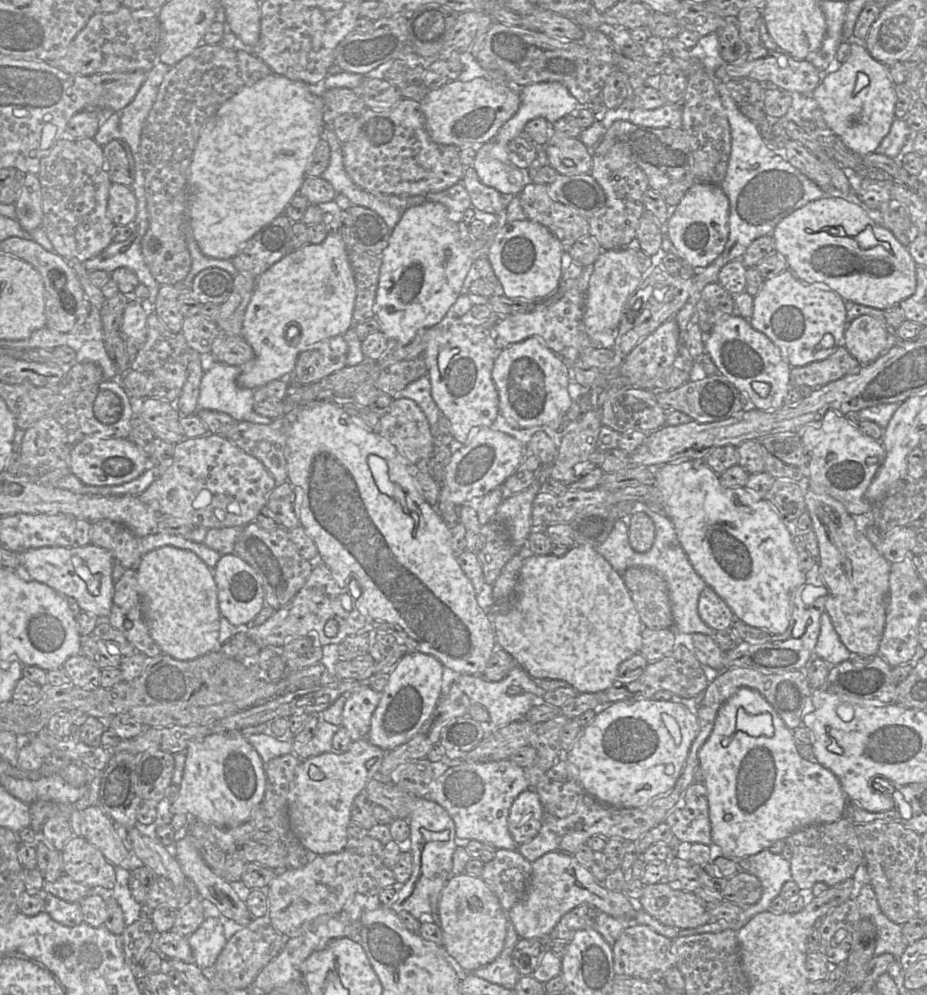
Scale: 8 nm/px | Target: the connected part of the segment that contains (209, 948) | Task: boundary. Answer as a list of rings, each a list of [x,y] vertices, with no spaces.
[[[207,916],[199,928],[187,936],[187,941],[192,950],[193,963],[208,977],[227,942],[223,924],[215,916]]]

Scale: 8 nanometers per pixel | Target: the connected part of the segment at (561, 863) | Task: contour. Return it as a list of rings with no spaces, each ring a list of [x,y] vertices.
[[[551,851],[531,864],[530,885],[525,896],[507,913],[519,939],[548,938],[560,919],[581,904],[590,904],[621,920],[634,920],[637,904],[622,891],[611,891],[599,883],[590,870],[579,864],[573,854]]]

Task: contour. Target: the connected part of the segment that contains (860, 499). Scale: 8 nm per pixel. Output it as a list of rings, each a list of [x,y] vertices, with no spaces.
[[[828,410],[818,424],[806,426],[800,437],[809,464],[804,494],[806,489],[827,494],[840,501],[852,516],[869,513],[873,505],[865,498],[865,492],[886,457],[881,441],[864,434],[845,415],[834,410]]]

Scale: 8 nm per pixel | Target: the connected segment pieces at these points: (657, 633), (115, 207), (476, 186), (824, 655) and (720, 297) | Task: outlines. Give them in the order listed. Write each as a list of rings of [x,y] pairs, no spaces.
[[[645,627],[642,631],[642,646],[639,653],[648,662],[658,661],[668,656],[678,642],[680,637],[673,628],[653,630]]]
[[[112,183],[109,189],[108,214],[115,226],[133,224],[136,213],[137,202],[132,189]]]
[[[465,167],[460,182],[469,194],[473,208],[490,214],[501,214],[505,211],[507,198],[496,189],[483,184],[473,167]]]
[[[828,613],[821,616],[820,633],[814,649],[814,657],[820,658],[831,666],[849,660],[851,652],[841,642]]]
[[[718,282],[709,283],[701,292],[696,304],[695,321],[705,321],[715,325],[720,320],[732,315],[734,296]]]

